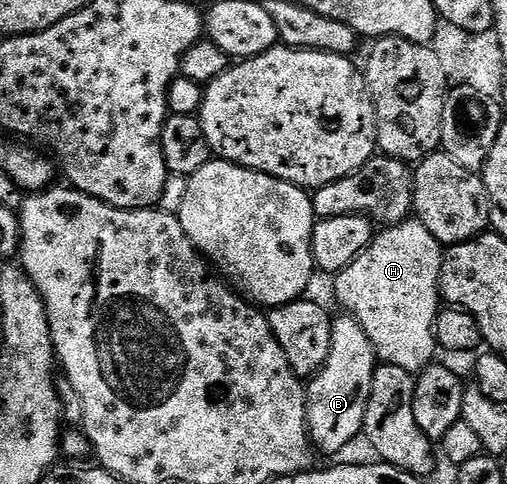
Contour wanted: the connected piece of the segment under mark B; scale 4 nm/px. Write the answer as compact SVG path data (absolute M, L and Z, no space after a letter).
M347 312L341 315L341 318L332 318L330 356L326 356L326 364L312 375L306 386L308 437L321 455L330 456L336 456L350 440L362 434L366 408L374 384L374 372L378 365L370 336L362 332L362 324L358 324L358 320Z

